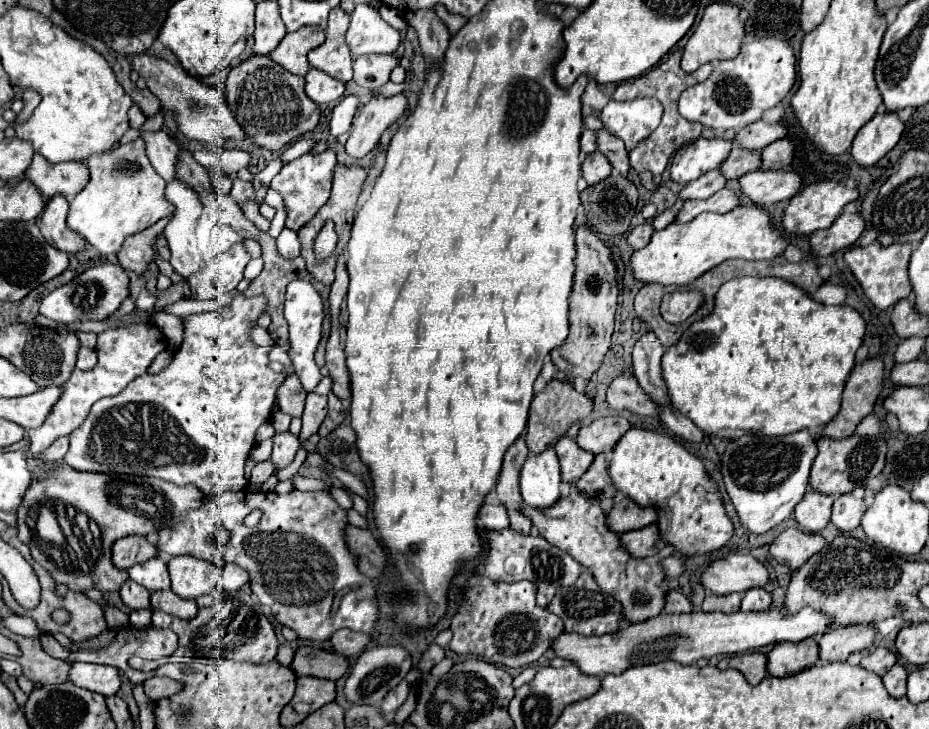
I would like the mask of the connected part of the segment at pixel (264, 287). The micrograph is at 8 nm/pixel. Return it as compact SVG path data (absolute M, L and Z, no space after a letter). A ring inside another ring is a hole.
M228 198L228 210L224 210L224 212L228 212L228 220L238 220L238 224L234 224L234 226L238 226L238 232L240 232L240 236L242 238L252 238L252 240L258 240L260 242L260 246L262 246L262 258L264 258L264 270L262 270L262 274L258 276L258 278L254 278L252 282L250 282L250 286L244 290L244 296L264 296L266 298L266 304L268 304L268 314L272 316L272 322L270 322L270 328L268 328L268 332L270 332L270 336L272 336L272 340L278 344L278 346L282 346L284 350L288 348L288 336L282 336L282 334L286 334L286 318L284 318L284 294L286 294L286 286L288 286L288 282L292 282L292 280L306 280L306 282L310 282L312 278L308 276L308 272L306 272L306 266L304 266L304 258L294 258L294 260L284 260L284 258L280 258L280 254L278 254L278 250L276 250L276 242L274 242L274 238L268 234L268 232L260 232L254 224L250 224L248 220L240 220L240 208L238 208L238 214L230 214L230 210L234 210L236 208L236 204L232 202L232 198Z

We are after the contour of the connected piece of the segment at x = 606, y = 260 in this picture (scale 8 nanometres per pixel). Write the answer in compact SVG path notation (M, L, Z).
M580 226L576 230L576 258L574 258L574 264L576 264L576 274L574 274L574 288L572 288L572 294L570 294L570 312L568 312L570 334L568 334L568 338L564 340L564 344L560 348L554 348L550 352L550 356L552 356L552 362L560 370L570 370L572 372L570 380L574 376L590 380L594 376L594 372L598 370L604 354L608 352L612 330L614 330L614 314L616 314L616 298L618 298L616 266L612 262L610 248L604 244L604 240L596 232L592 232L586 226Z

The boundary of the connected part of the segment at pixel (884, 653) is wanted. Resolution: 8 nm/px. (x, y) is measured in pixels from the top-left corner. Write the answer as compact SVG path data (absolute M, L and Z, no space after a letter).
M886 648L870 650L860 662L860 666L864 666L868 672L874 672L878 676L884 676L894 664L896 664L896 656Z

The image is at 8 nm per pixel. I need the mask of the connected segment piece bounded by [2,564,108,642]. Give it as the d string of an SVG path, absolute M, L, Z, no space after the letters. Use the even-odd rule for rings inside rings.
M34 564L34 570L36 570L36 574L38 574L38 578L40 578L40 586L42 586L42 600L40 600L40 606L38 606L34 612L28 612L28 610L20 608L20 604L16 604L16 600L12 598L10 590L8 590L6 582L4 582L4 594L2 594L2 598L4 598L4 604L6 604L14 614L32 618L32 620L36 622L36 626L38 626L42 632L46 632L46 634L50 634L50 632L62 632L62 634L68 636L72 642L88 640L88 638L98 636L100 632L106 630L104 606L108 606L108 602L92 602L92 600L86 598L82 592L68 594L68 596L58 596L58 594L56 594L56 582L52 580L52 576L48 576L48 570L44 570L40 564ZM54 608L66 608L66 610L70 612L70 622L68 622L66 626L60 626L60 624L56 624L56 622L50 618L50 614L52 614Z

